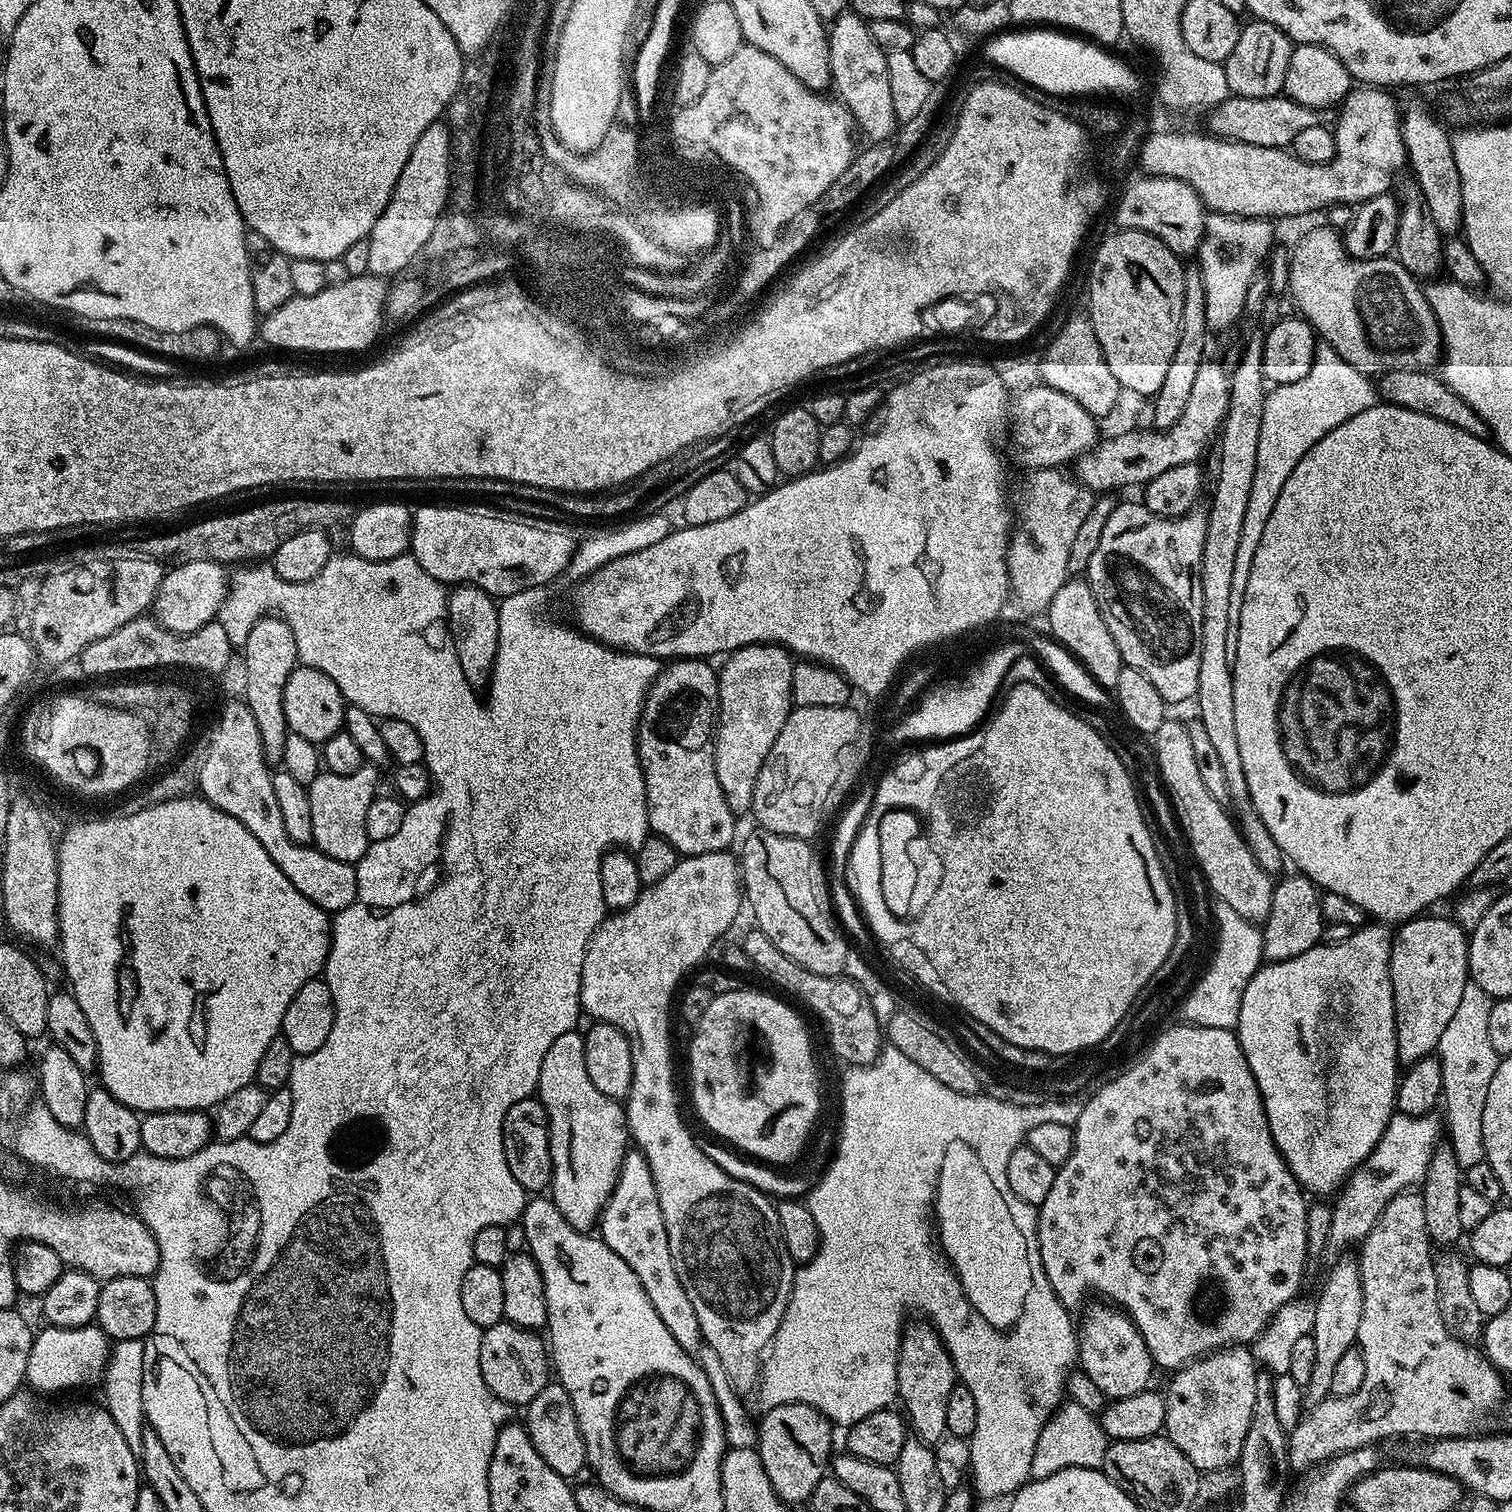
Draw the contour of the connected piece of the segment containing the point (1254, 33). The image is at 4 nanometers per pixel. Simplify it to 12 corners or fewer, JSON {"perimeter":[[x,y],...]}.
{"perimeter":[[1255,18],[1222,64],[1231,95],[1279,96],[1294,45]]}

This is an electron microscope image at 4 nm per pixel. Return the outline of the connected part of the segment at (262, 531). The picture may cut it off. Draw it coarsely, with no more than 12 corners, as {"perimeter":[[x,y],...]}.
{"perimeter":[[272,500],[136,538],[165,566],[260,562],[353,515],[344,500]]}

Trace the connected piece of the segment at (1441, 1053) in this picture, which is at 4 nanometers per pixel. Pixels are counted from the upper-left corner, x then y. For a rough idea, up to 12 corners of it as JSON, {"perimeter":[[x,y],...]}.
{"perimeter":[[1469,983],[1435,1055],[1442,1086],[1486,1084],[1494,998]]}

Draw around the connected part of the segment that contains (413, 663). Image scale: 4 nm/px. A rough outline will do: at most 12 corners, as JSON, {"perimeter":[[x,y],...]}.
{"perimeter":[[410,554],[310,582],[231,573],[243,646],[279,614],[351,707],[410,722],[432,776],[474,752],[445,585]]}

